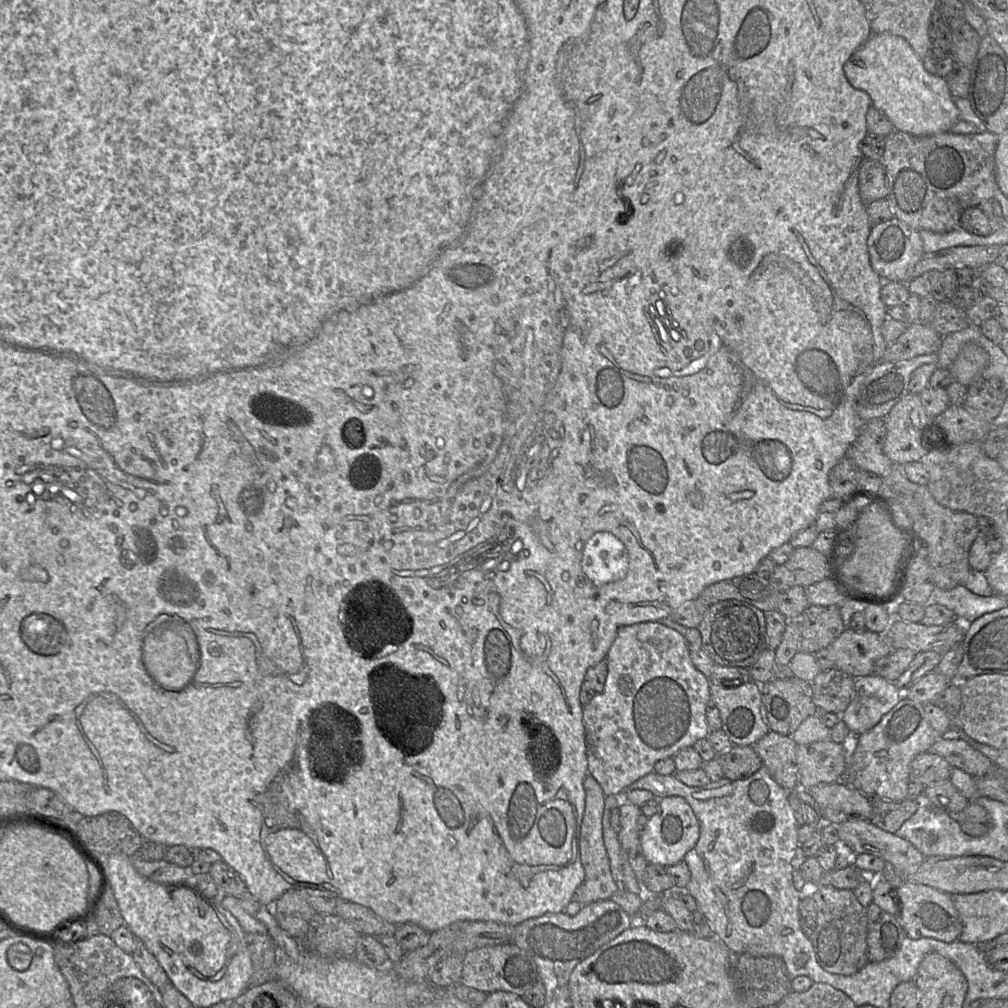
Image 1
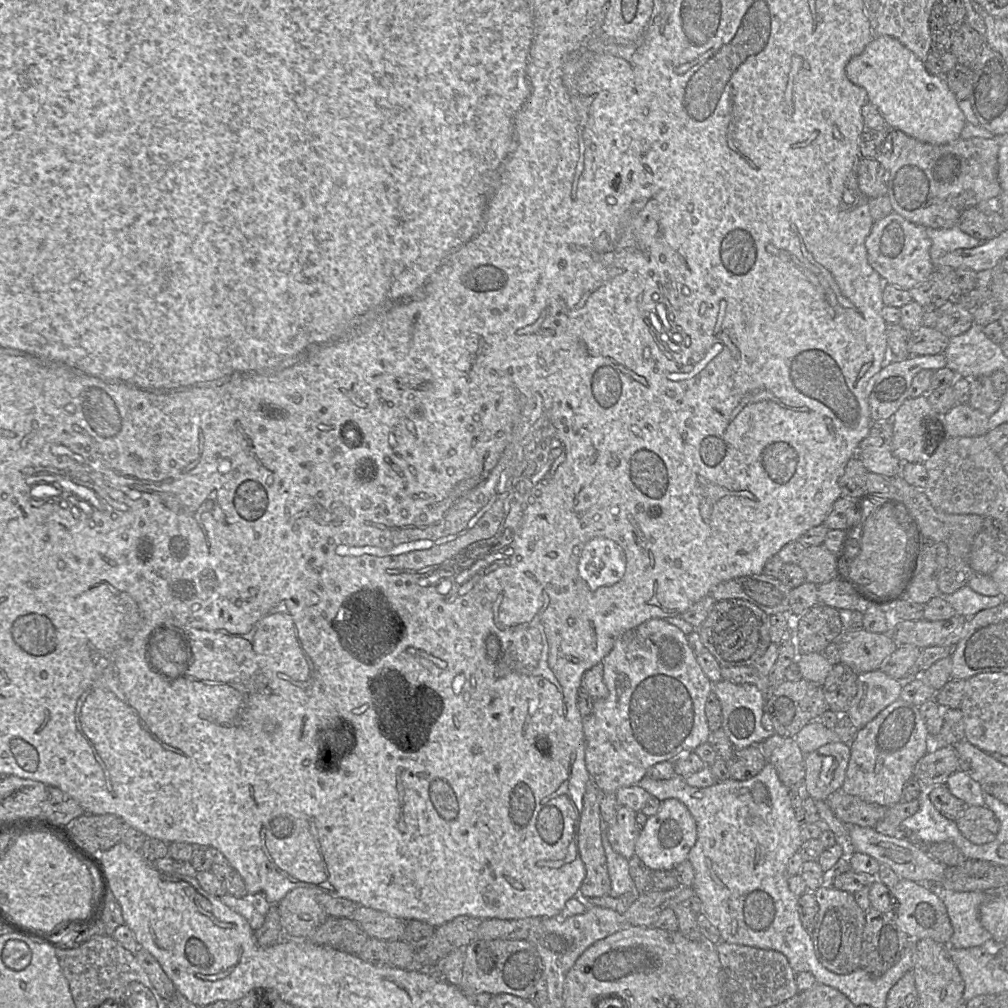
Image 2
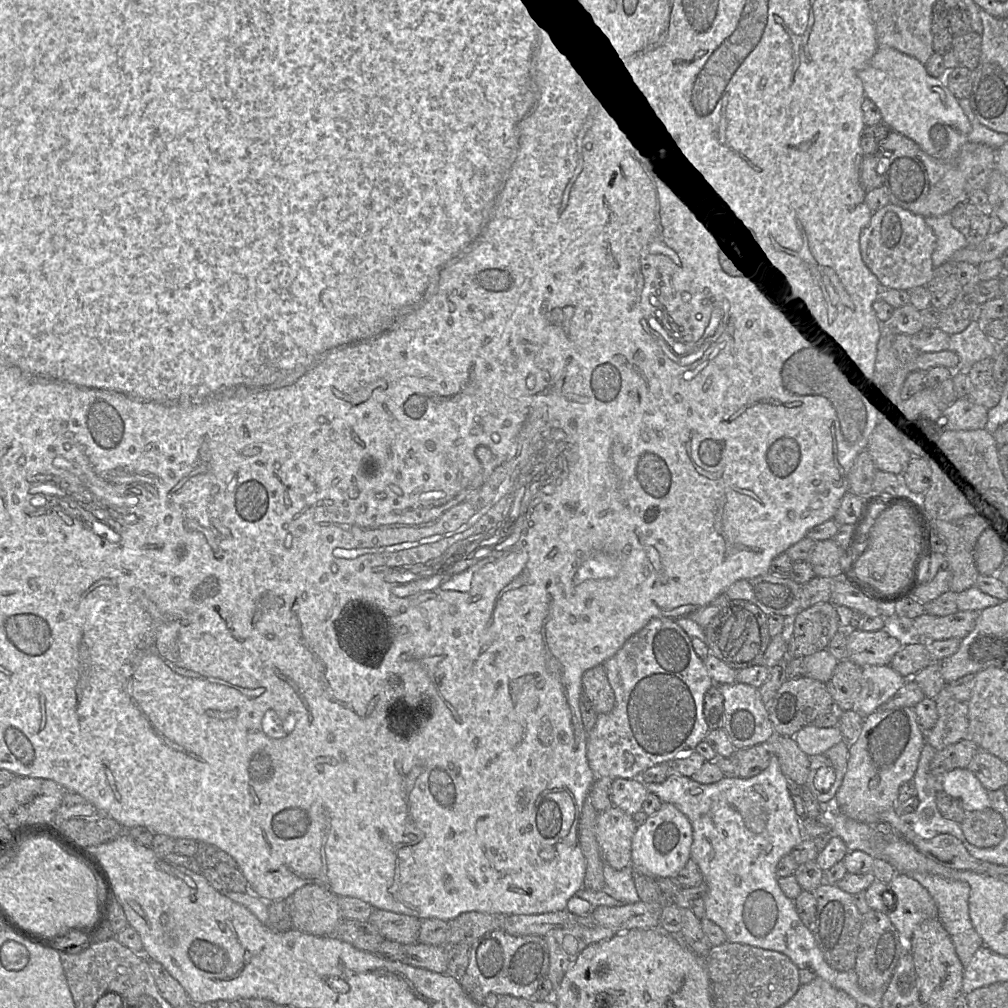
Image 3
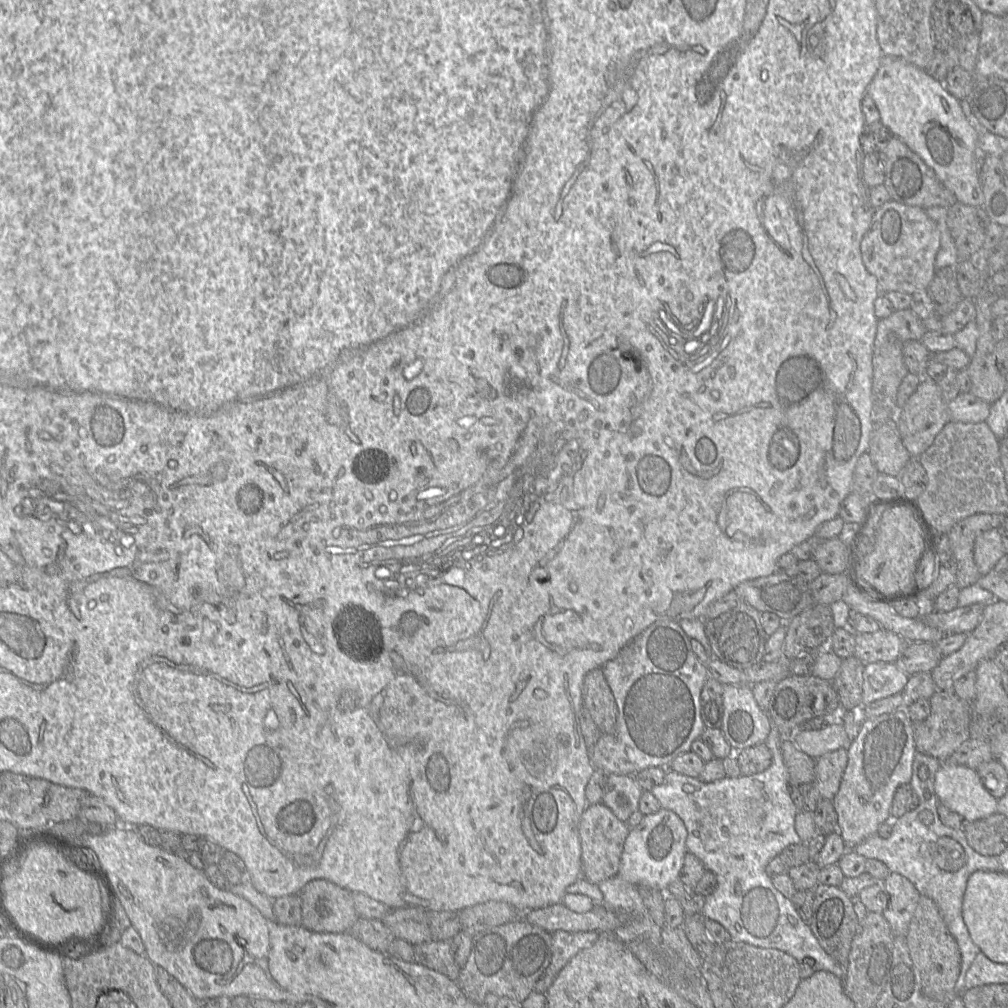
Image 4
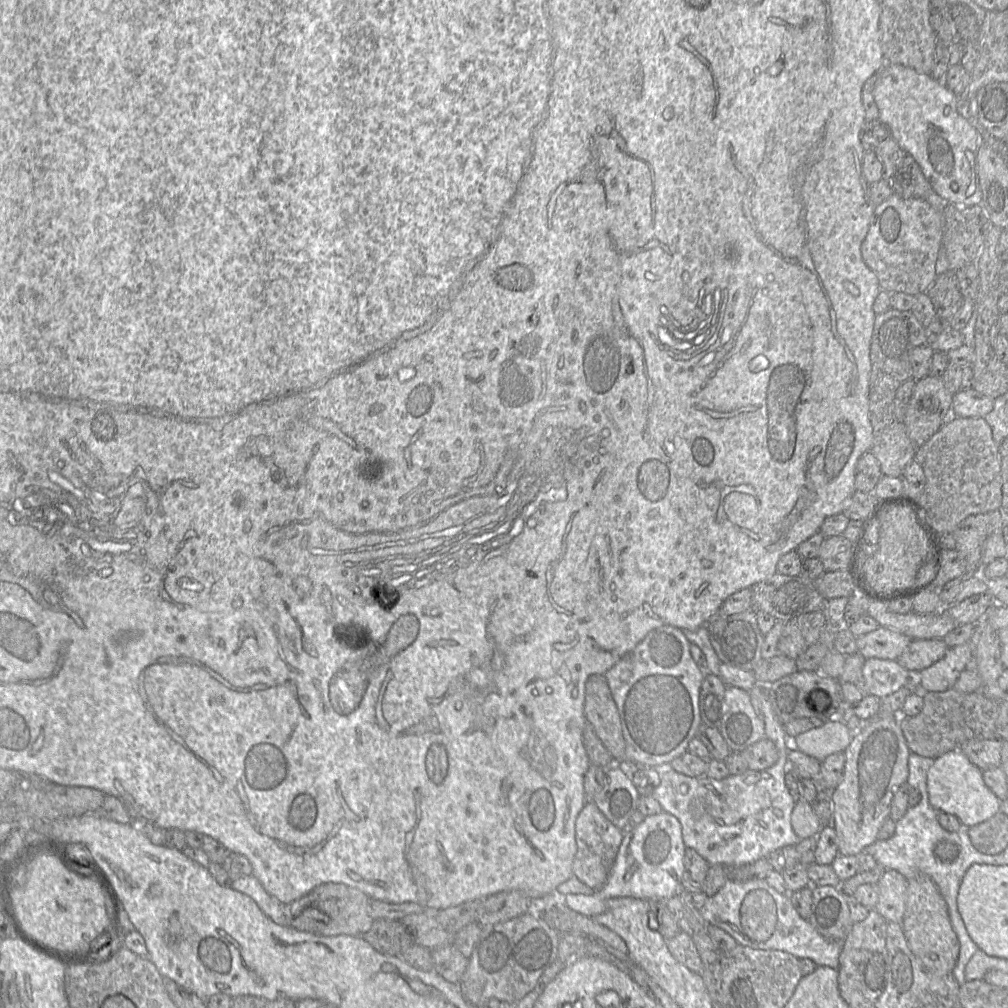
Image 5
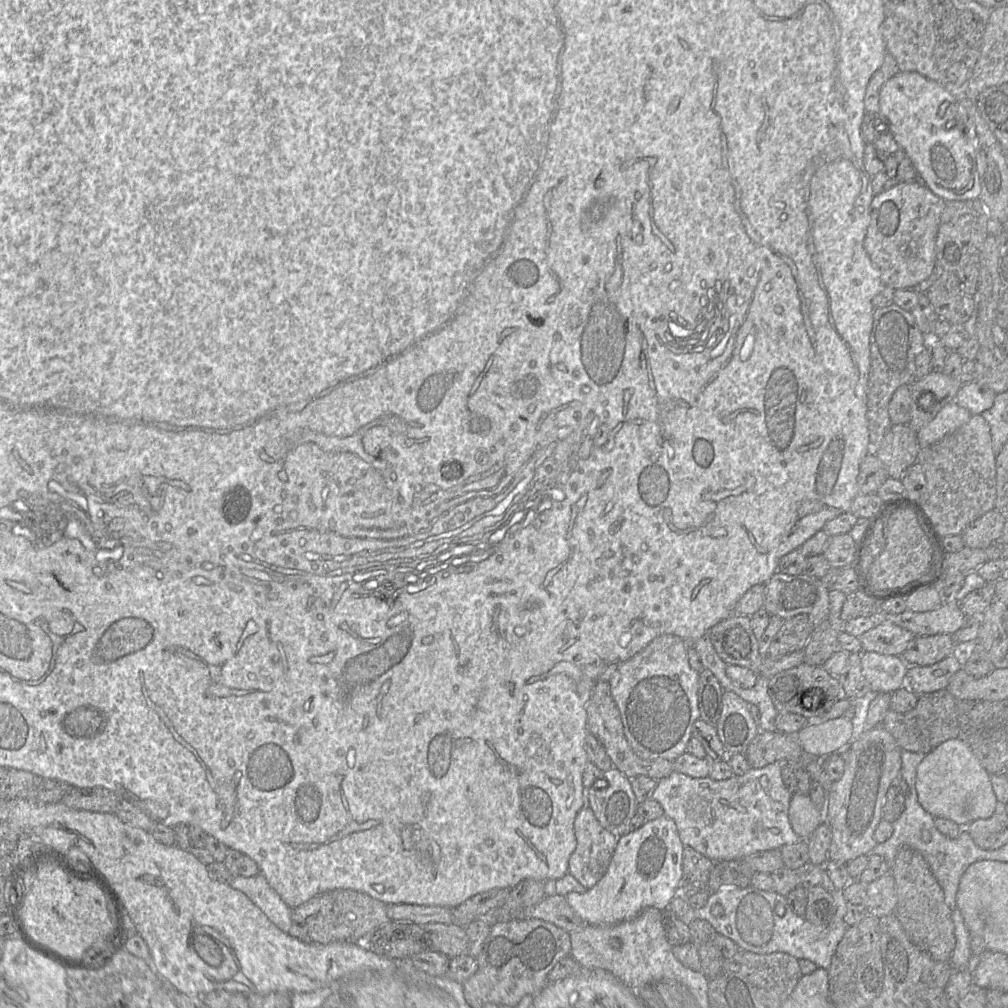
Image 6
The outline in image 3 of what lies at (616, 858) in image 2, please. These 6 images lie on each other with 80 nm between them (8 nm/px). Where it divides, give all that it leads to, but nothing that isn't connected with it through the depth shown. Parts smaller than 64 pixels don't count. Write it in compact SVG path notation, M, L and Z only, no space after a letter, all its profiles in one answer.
M603 863L603 872L605 880L603 892L624 905L640 901L630 866L616 870L607 863Z

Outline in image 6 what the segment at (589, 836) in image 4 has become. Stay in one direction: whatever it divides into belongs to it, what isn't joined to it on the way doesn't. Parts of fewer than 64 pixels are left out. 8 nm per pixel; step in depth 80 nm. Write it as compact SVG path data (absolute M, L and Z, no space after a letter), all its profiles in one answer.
M589 806L577 813L574 834L576 848L568 861L568 873L588 890L605 874L619 837L600 825Z

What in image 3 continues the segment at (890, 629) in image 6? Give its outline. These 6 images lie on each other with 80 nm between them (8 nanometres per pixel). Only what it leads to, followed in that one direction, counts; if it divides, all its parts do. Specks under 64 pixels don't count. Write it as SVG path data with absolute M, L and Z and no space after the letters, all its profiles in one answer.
M886 627L875 631L847 631L847 659L862 668L889 665L901 647L901 641Z

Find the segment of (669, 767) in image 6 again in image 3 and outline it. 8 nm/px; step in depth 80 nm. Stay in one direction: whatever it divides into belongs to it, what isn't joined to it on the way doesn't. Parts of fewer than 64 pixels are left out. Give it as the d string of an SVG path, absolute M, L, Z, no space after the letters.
M603 665L595 666L583 674L582 693L588 697L597 714L612 710L615 696Z

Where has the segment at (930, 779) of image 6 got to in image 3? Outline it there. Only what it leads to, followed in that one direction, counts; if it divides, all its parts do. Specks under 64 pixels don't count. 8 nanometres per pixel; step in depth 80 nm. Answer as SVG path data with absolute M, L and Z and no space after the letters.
M967 768L954 769L939 778L939 787L958 800L965 812L990 808L988 791Z

